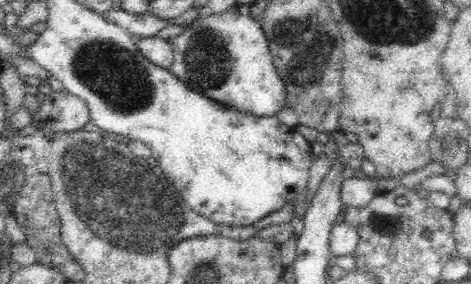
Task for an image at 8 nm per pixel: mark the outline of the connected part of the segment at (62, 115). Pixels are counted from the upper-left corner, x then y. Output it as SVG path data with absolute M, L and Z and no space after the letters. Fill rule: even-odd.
M45 89L40 93L39 105L30 113L32 131L74 133L89 121L87 104L65 90Z

